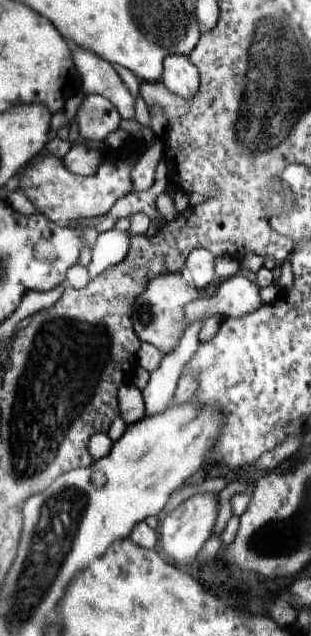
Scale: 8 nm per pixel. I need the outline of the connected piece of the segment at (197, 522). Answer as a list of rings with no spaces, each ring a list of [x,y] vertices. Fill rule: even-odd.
[[[203,492],[191,495],[184,503],[166,514],[159,528],[159,542],[161,548],[169,554],[170,562],[177,562],[183,566],[196,562],[197,553],[214,532],[218,510],[217,494]]]

